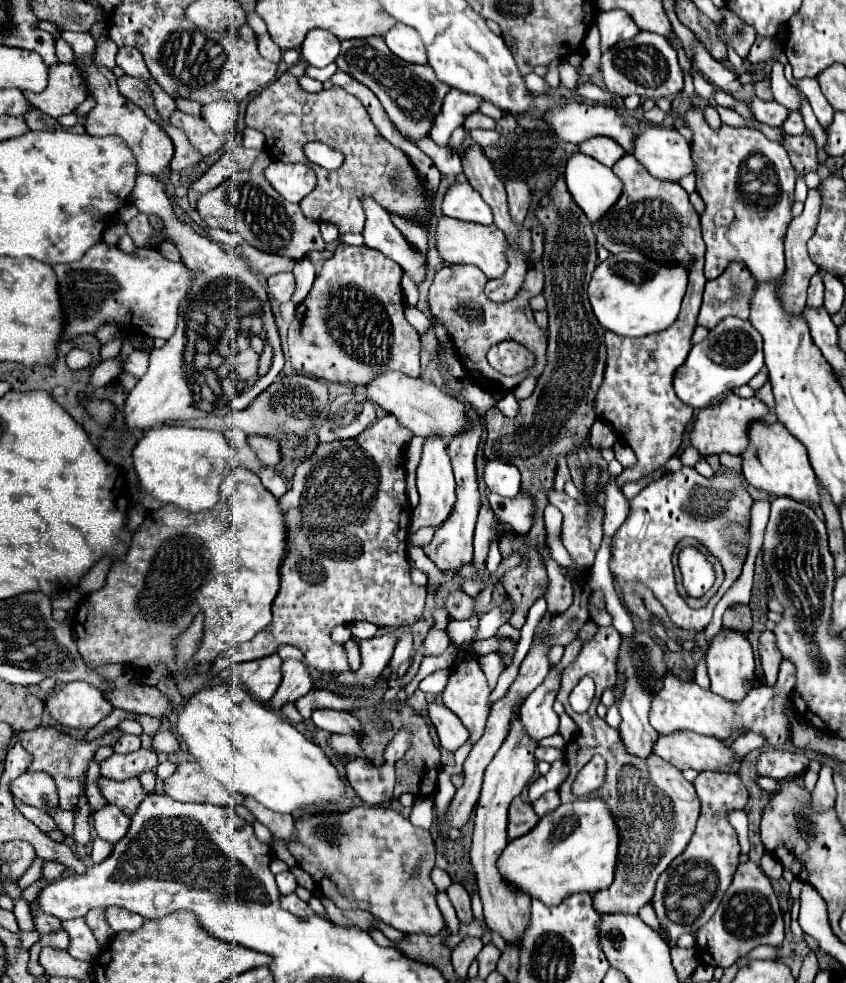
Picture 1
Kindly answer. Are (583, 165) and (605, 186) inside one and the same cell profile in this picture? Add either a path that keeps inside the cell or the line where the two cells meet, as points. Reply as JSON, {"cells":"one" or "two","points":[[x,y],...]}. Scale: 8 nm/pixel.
{"cells":"one","points":[[594,177]]}

